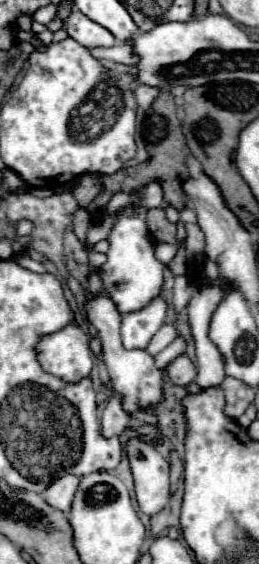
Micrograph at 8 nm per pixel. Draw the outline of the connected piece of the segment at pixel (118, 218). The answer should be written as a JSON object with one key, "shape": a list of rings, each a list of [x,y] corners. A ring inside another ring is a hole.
{"shape":[[[145,187],[131,191],[131,193],[115,193],[105,211],[107,215],[113,217],[113,227],[107,235],[109,241],[109,251],[107,251],[107,261],[101,267],[101,283],[105,293],[111,297],[111,301],[117,305],[119,313],[133,313],[141,311],[153,297],[161,295],[163,287],[163,269],[165,265],[155,257],[155,241],[153,235],[147,227],[147,207],[141,205]],[[123,209],[131,209],[133,215],[121,213]]]}

